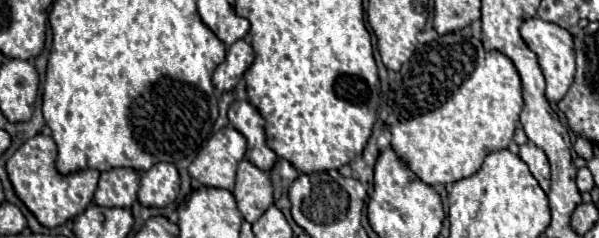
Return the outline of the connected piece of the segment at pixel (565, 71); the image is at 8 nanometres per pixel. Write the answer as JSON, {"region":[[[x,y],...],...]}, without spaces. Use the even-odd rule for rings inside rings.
{"region":[[[532,17],[528,21],[522,23],[520,27],[520,35],[524,39],[524,43],[536,53],[538,63],[542,67],[544,79],[546,79],[546,99],[548,103],[556,105],[568,91],[568,87],[572,85],[574,79],[574,43],[572,43],[572,35],[548,21],[542,21],[538,17]]]}

